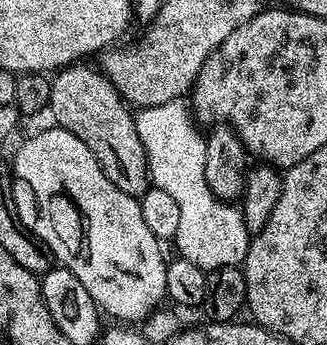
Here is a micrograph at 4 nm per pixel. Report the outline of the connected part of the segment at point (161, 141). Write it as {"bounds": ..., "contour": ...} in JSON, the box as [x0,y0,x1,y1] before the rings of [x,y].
{"bounds":[136,99,252,271],"contour":[[[182,99],[160,103],[160,107],[138,109],[136,120],[140,141],[148,155],[153,188],[168,191],[180,206],[180,228],[172,242],[173,248],[178,248],[177,256],[207,271],[229,265],[241,266],[246,260],[252,234],[244,223],[241,208],[212,195],[208,179],[204,179],[206,137],[196,124],[191,106]]]}

